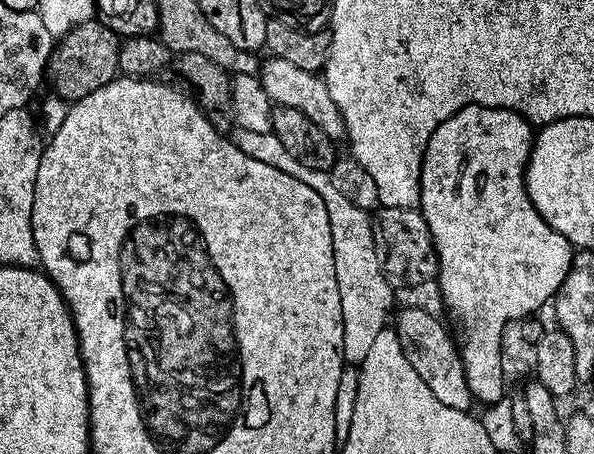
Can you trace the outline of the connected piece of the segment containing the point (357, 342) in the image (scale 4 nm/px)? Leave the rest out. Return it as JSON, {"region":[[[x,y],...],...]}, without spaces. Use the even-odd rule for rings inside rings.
{"region":[[[251,137],[246,141],[248,143],[245,143],[245,150],[249,157],[257,157],[257,161],[265,161],[265,165],[273,165],[277,169],[281,169],[281,173],[289,173],[289,177],[297,177],[297,181],[305,181],[305,185],[309,185],[309,189],[313,189],[321,197],[321,201],[325,201],[325,209],[329,212],[329,233],[333,233],[333,269],[337,277],[337,293],[341,293],[343,362],[347,365],[363,363],[370,347],[373,346],[373,340],[377,337],[377,333],[381,333],[385,329],[383,321],[387,313],[387,306],[391,303],[391,294],[393,294],[391,284],[383,275],[383,266],[379,264],[369,211],[363,207],[358,207],[330,179],[332,176],[328,172],[309,169],[309,165],[301,165],[301,161],[297,161],[297,157],[293,157],[289,153],[289,149],[285,149],[285,145],[281,145],[281,141],[277,141],[274,137]]]}

